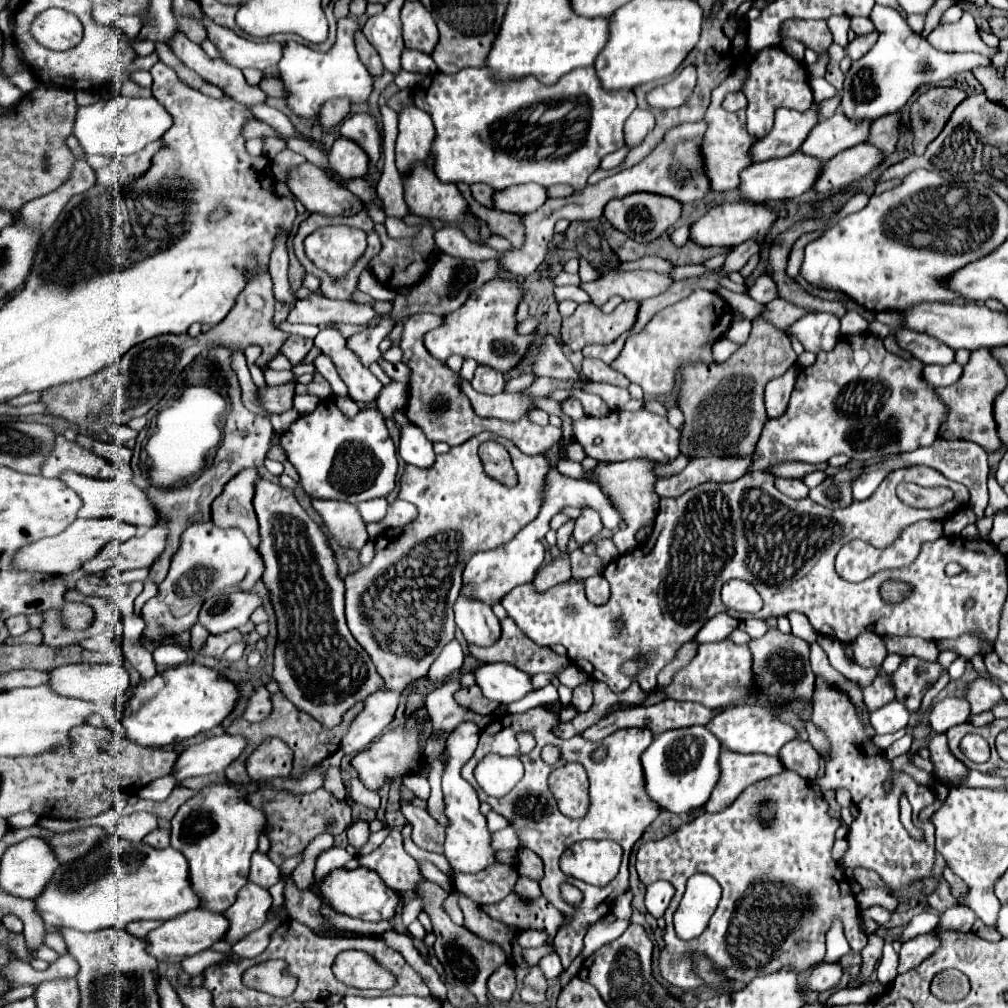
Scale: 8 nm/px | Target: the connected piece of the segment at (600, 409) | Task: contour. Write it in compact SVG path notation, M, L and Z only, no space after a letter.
M569 388L569 392L583 404L585 408L585 414L591 414L591 416L603 416L609 412L609 406L603 402L601 396L595 396L595 394L587 394L579 388Z

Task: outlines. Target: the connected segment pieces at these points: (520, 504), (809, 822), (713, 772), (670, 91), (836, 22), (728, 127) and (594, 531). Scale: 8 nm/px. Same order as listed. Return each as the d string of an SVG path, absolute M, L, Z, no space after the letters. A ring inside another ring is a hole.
M481 432L467 440L467 444L451 448L447 454L439 454L435 464L431 468L415 468L411 464L405 464L401 482L399 482L399 498L409 500L417 506L419 514L417 518L403 526L403 528L389 528L375 540L375 558L367 568L355 570L345 578L345 616L351 634L355 640L367 650L367 654L373 658L373 664L377 666L379 674L385 676L385 690L371 694L365 700L363 712L355 718L355 722L349 728L349 734L343 740L343 752L345 754L357 754L365 750L379 734L381 730L393 720L395 710L399 706L399 698L403 690L415 682L417 678L427 676L429 666L433 660L441 654L441 650L455 638L455 600L459 598L459 586L461 586L461 572L467 564L467 560L485 550L495 550L507 544L525 524L529 524L541 506L539 492L545 482L545 474L549 472L549 460L545 456L527 456L515 448L509 440L495 436L491 432ZM495 440L507 448L513 462L513 468L517 470L519 482L517 486L509 488L501 484L499 480L491 478L483 470L483 462L477 454L479 446L483 442Z
M781 772L779 776L763 778L749 788L745 788L739 798L717 814L701 814L693 822L681 826L673 834L661 838L659 842L647 842L639 846L637 852L637 874L643 884L657 880L667 880L675 888L675 896L663 918L666 922L665 948L659 954L659 972L671 984L685 992L705 986L695 974L691 964L691 954L705 954L713 970L725 976L729 982L749 984L755 976L767 976L779 972L779 968L795 968L795 972L805 972L817 966L825 958L825 934L833 922L839 918L845 926L845 936L853 952L861 952L867 944L867 934L859 930L859 910L855 896L849 892L849 880L837 868L831 858L831 848L835 842L835 830L841 826L837 818L829 816L829 804L821 792L817 792L811 782L797 776L795 772ZM705 872L713 876L723 888L723 896L713 914L713 920L705 932L695 940L681 940L675 936L673 915L685 892L685 882L691 874Z
M705 726L661 732L659 736L655 736L655 740L647 746L647 750L641 756L647 796L651 796L651 800L655 800L655 804L659 804L661 810L673 814L701 808L711 796L713 786L717 784L719 754L721 744Z
M695 64L681 70L679 76L675 76L671 82L661 84L647 94L647 102L653 108L677 108L683 104L683 100L691 94L695 88Z
M831 16L827 19L828 28L833 36L833 41L843 48L847 46L850 19L845 16Z
M738 68L721 84L713 90L711 96L711 104L703 116L705 124L707 124L707 132L701 144L701 156L703 156L703 170L707 174L707 178L711 180L711 190L715 192L725 192L725 190L733 190L739 184L739 172L743 168L747 168L751 164L749 160L749 148L755 142L753 136L749 136L749 132L745 130L745 110L739 112L727 112L721 102L723 96L727 92L736 92L740 90L748 77L747 68Z
M583 506L581 516L575 522L575 532L573 532L577 546L581 548L583 544L591 542L595 536L601 534L601 530L603 530L603 524L601 524L599 514L591 506Z

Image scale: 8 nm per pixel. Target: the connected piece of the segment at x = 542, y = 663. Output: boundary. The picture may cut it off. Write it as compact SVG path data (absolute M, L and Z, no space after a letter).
M505 618L501 622L501 630L503 634L493 646L489 648L469 646L471 654L481 662L513 664L515 668L527 672L529 676L543 672L557 674L557 670L561 670L569 662L567 656L559 656L551 648L539 646L527 636L523 636L523 632L519 632L519 628L515 626L515 622L511 622L511 618Z

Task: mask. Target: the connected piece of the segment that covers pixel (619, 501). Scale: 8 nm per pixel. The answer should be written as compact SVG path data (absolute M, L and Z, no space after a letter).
M645 458L613 462L609 466L595 468L595 478L593 480L599 482L603 486L603 491L611 496L615 508L619 508L621 513L625 513L625 515L622 515L625 526L621 526L621 530L617 530L617 533L613 535L613 542L617 544L617 550L621 554L627 554L637 546L635 536L637 536L639 530L653 526L657 504L659 504L659 496L653 492L653 484L657 480L653 468L655 468L655 462L645 460Z

